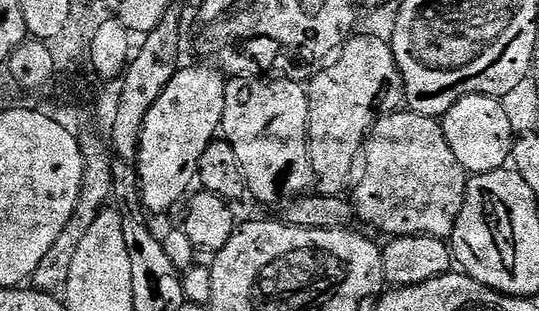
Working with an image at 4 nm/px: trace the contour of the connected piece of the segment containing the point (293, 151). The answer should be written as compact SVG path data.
M282 76L232 77L225 92L222 137L233 148L250 197L275 206L306 195L315 185L307 155L309 100L300 83Z

